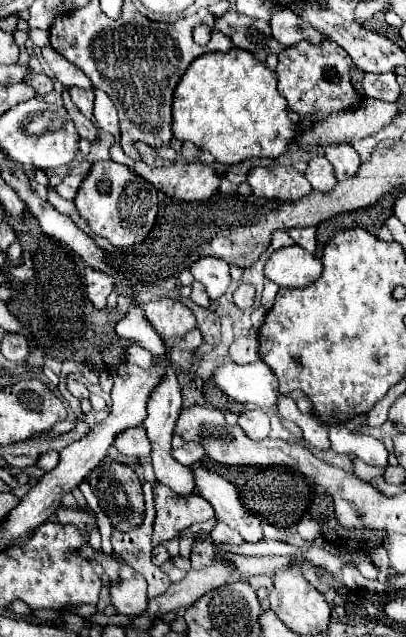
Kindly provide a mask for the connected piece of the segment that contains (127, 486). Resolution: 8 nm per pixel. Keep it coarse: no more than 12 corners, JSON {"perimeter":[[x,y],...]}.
{"perimeter":[[102,462],[88,482],[116,530],[142,522],[136,472]]}

